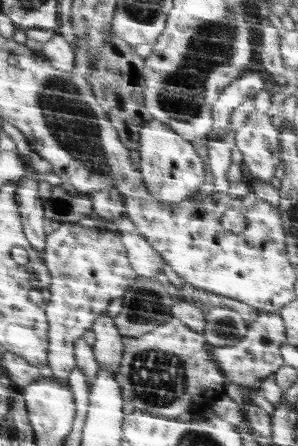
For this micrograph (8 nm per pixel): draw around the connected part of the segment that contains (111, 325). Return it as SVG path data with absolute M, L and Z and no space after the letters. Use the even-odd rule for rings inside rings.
M103 314L96 321L93 329L97 333L95 348L96 358L100 366L120 372L125 355L124 336L116 324L116 319Z

